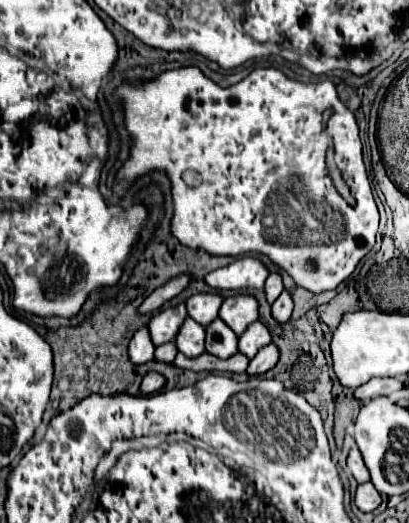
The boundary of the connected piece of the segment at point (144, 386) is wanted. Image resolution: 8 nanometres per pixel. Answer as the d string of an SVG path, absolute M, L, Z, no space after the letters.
M149 372L143 382L141 382L141 392L143 394L153 394L157 390L161 390L165 384L165 378L159 374L159 372Z

